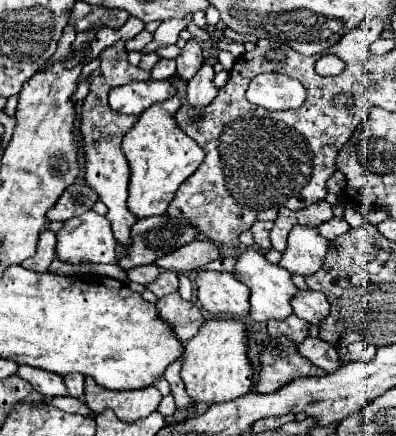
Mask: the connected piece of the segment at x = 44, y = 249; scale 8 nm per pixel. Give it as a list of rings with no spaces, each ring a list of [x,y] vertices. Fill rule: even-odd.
[[[43,229],[43,231],[39,233],[37,253],[35,253],[31,259],[23,261],[21,265],[27,267],[27,269],[31,269],[31,271],[39,271],[39,273],[47,271],[49,265],[51,265],[51,261],[53,261],[53,257],[55,257],[55,243],[57,243],[55,233],[51,233],[49,229]]]

